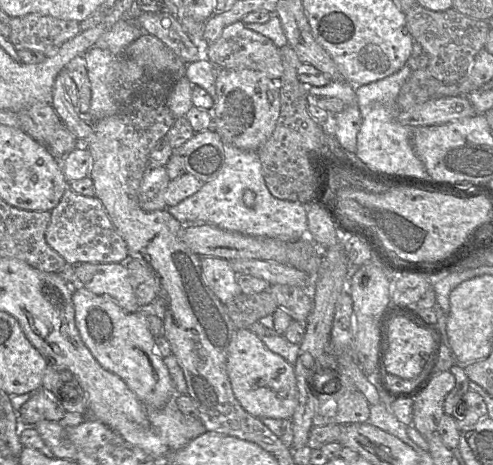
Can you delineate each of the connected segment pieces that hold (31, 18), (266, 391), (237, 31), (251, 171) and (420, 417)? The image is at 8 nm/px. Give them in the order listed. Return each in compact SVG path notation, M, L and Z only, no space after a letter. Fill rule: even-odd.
M27 14L11 17L9 40L18 51L33 50L51 56L79 32L79 22L75 20Z
M249 329L236 330L227 357L233 394L249 414L260 418L291 419L298 404L294 366L269 350Z
M242 21L226 26L218 39L208 44L206 55L208 60L219 68L256 70L263 72L274 81L278 81L283 74L279 48L268 37L246 28Z
M223 142L223 147L224 164L219 174L203 183L195 194L175 206L167 206L166 210L183 225L210 224L223 230L234 231L248 236L268 237L283 241L296 241L307 237L306 204L281 200L270 193L262 175L261 162L256 151L242 150L227 142ZM246 190L251 190L255 194L255 203L252 208L248 208L243 203L242 197Z
M450 370L436 371L428 385L413 399L412 425L423 437L438 432L445 398L454 386L455 376Z

